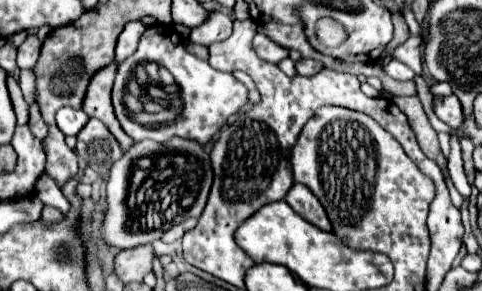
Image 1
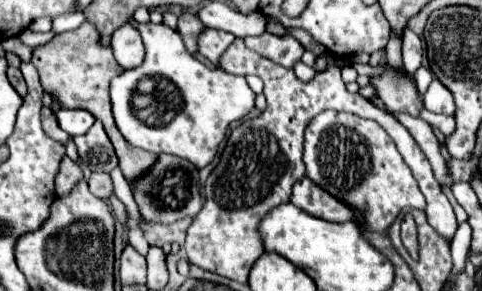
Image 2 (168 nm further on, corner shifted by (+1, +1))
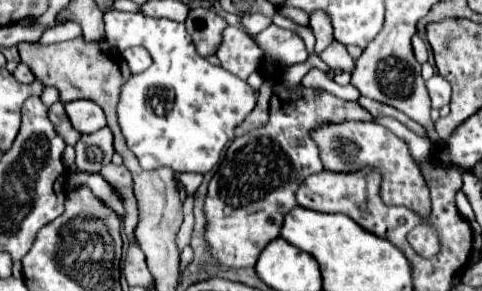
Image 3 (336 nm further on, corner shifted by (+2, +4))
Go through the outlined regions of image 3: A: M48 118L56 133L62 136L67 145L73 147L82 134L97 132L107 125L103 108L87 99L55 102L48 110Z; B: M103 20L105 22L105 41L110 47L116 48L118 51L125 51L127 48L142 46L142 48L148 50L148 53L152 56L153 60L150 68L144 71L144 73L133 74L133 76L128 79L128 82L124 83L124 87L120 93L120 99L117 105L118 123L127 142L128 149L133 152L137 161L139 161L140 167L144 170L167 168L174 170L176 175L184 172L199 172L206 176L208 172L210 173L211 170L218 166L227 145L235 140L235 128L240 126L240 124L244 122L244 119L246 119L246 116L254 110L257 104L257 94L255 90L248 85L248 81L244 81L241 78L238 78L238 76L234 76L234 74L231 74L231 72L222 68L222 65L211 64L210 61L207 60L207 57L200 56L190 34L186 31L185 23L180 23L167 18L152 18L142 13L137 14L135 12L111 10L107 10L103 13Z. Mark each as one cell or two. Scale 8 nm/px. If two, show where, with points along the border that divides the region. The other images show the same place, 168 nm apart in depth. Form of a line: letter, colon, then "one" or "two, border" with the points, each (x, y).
A: two, border (65, 103), (64, 109), (69, 121), (82, 133)
B: one

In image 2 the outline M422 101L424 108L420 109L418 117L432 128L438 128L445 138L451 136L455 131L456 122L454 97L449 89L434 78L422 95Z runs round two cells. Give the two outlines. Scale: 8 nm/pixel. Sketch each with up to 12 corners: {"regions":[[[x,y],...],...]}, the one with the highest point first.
{"regions":[[[437,78],[422,95],[424,108],[454,116],[454,97]],[[425,108],[418,115],[432,128],[449,137],[454,133],[454,116],[435,114]]]}

